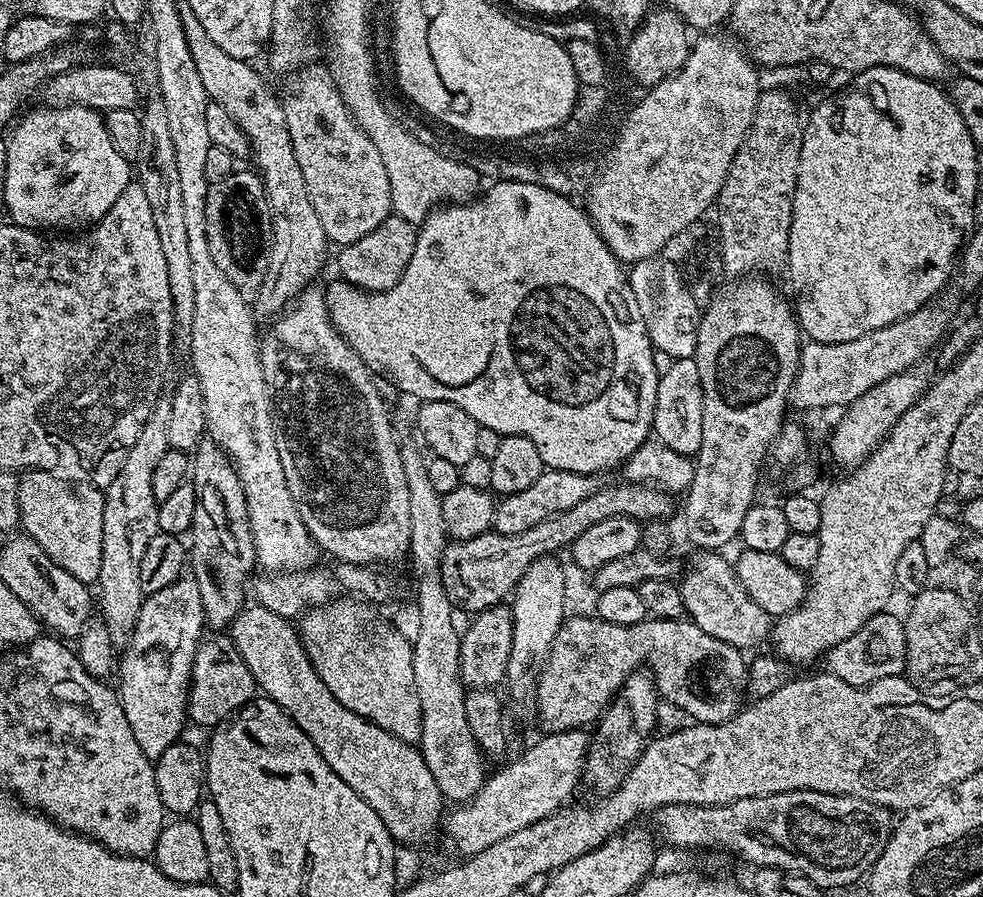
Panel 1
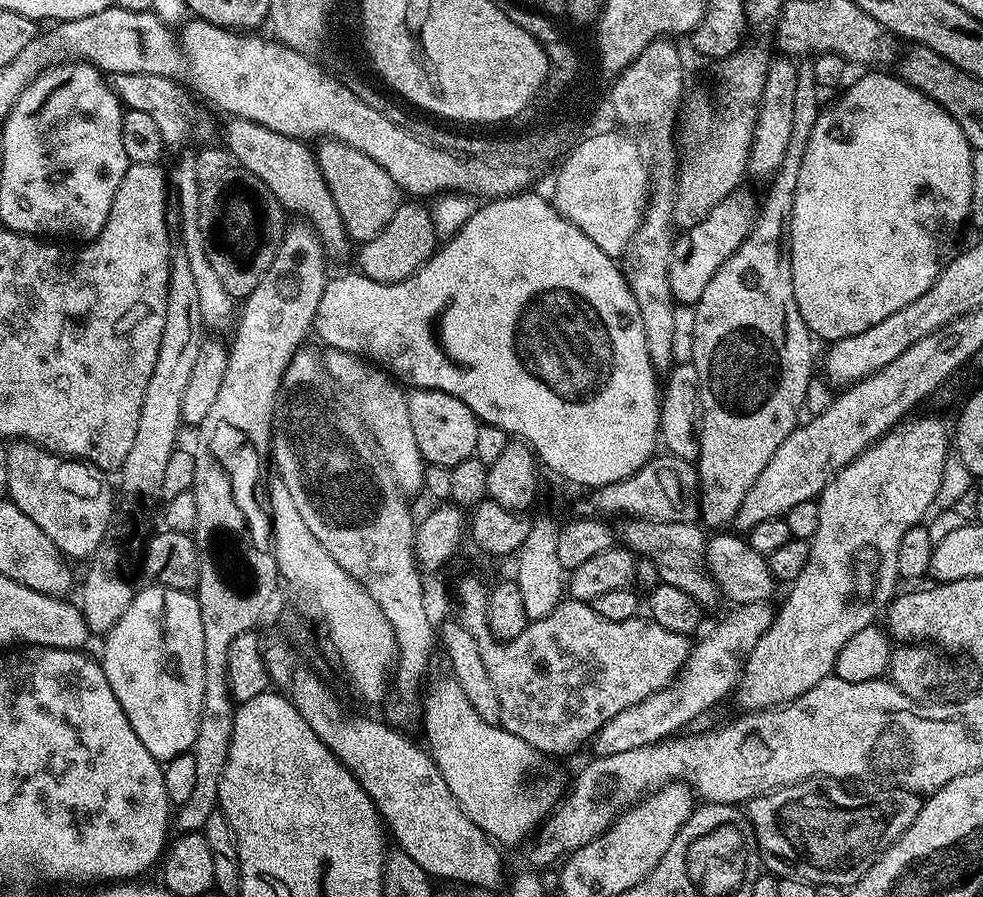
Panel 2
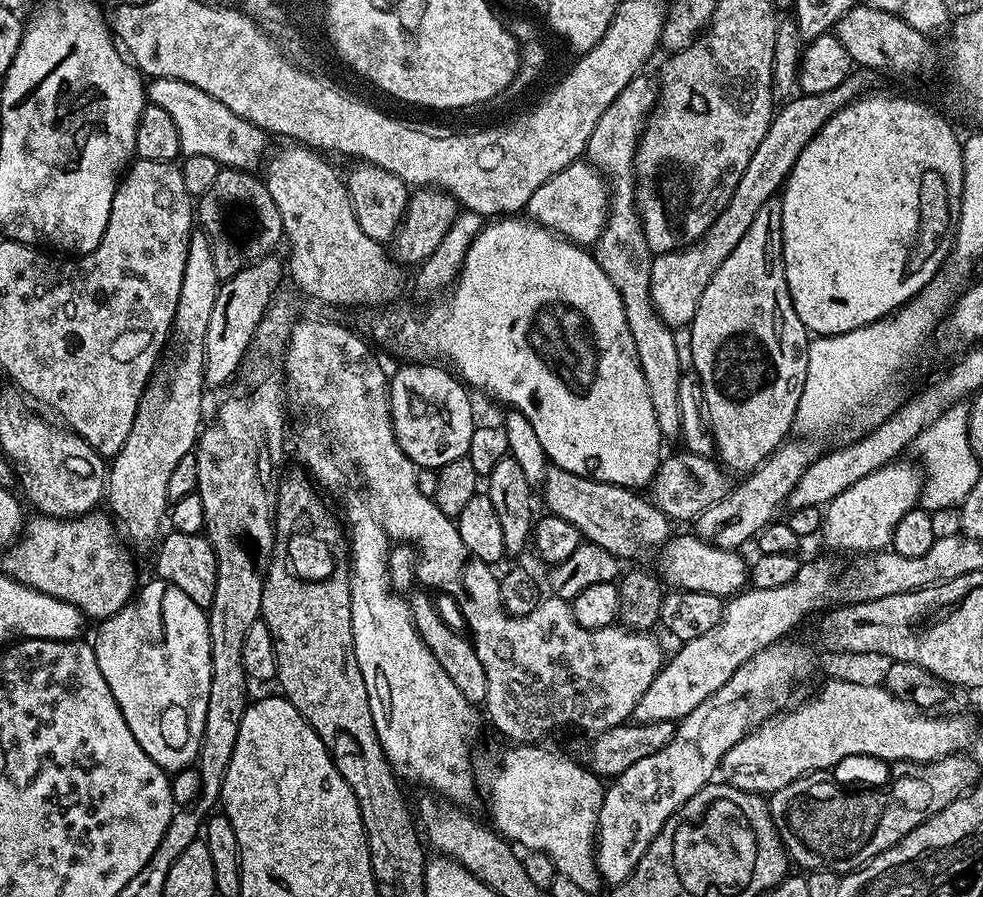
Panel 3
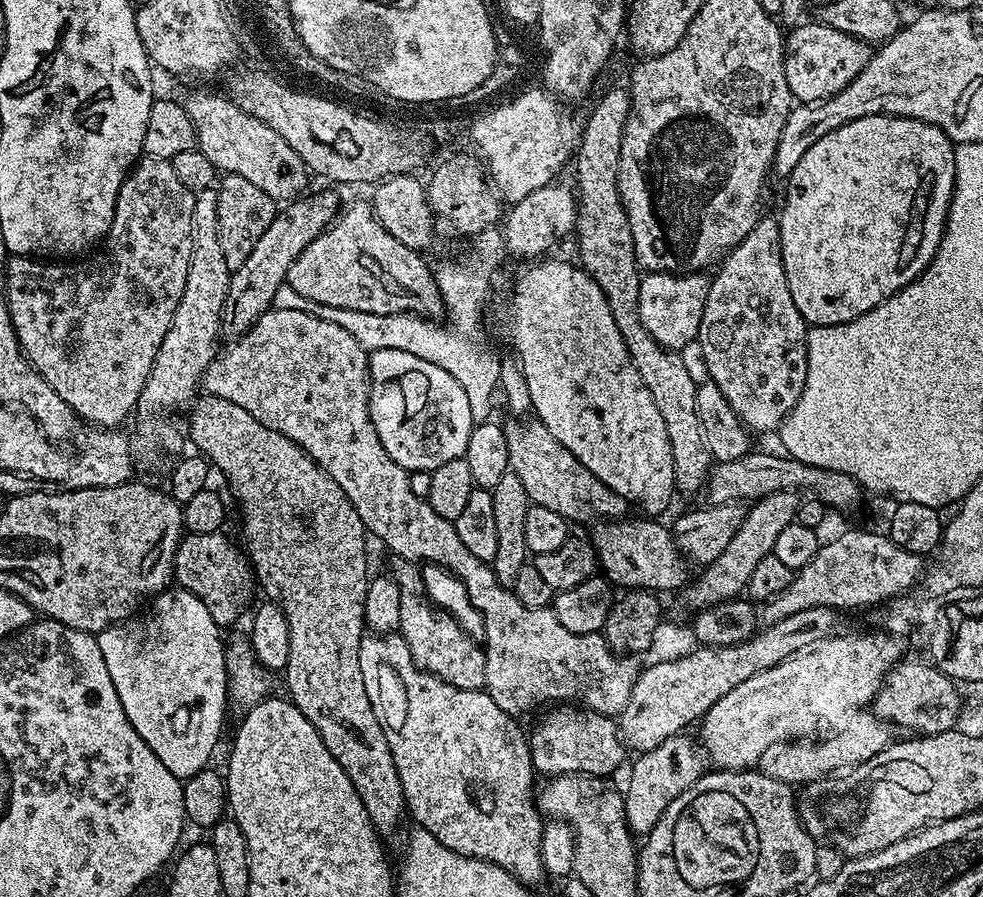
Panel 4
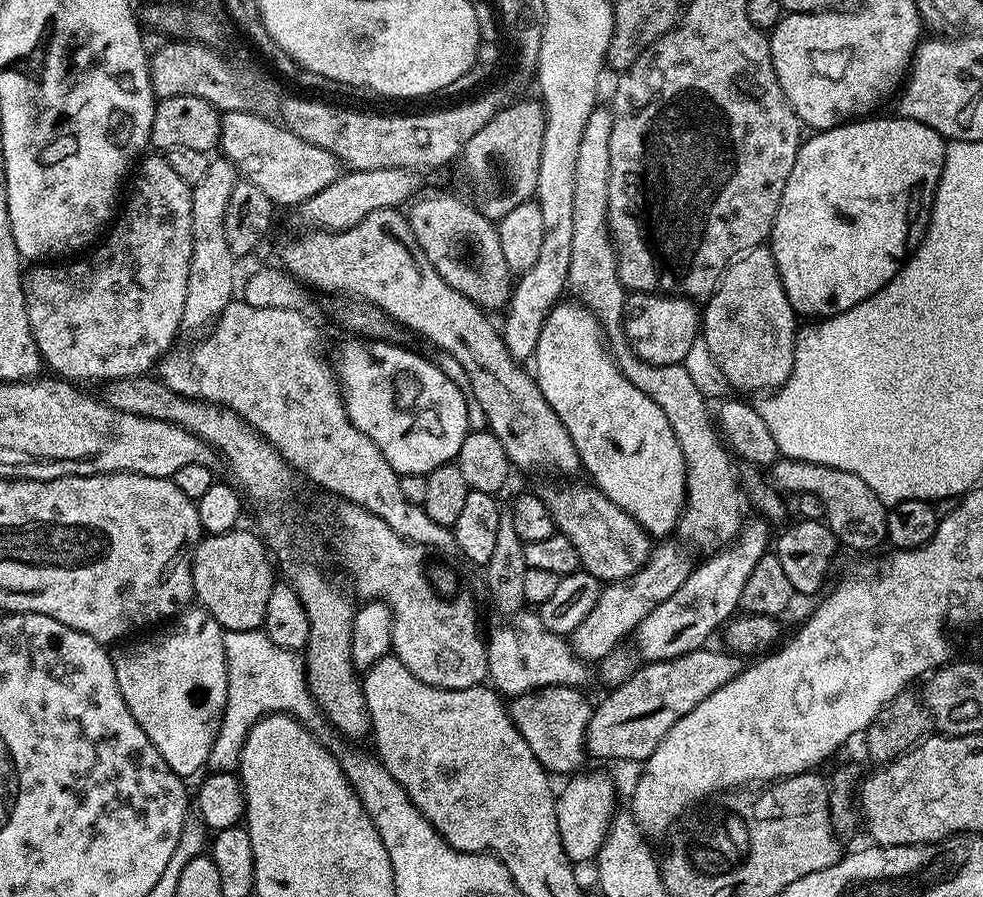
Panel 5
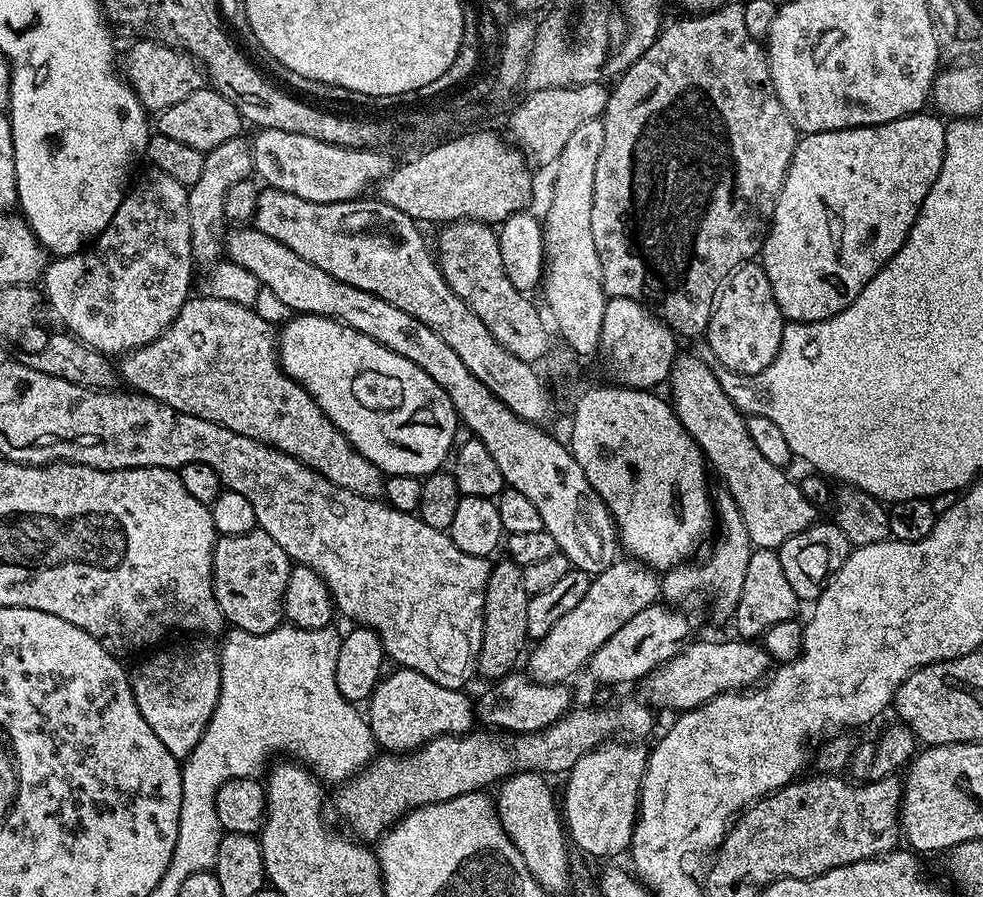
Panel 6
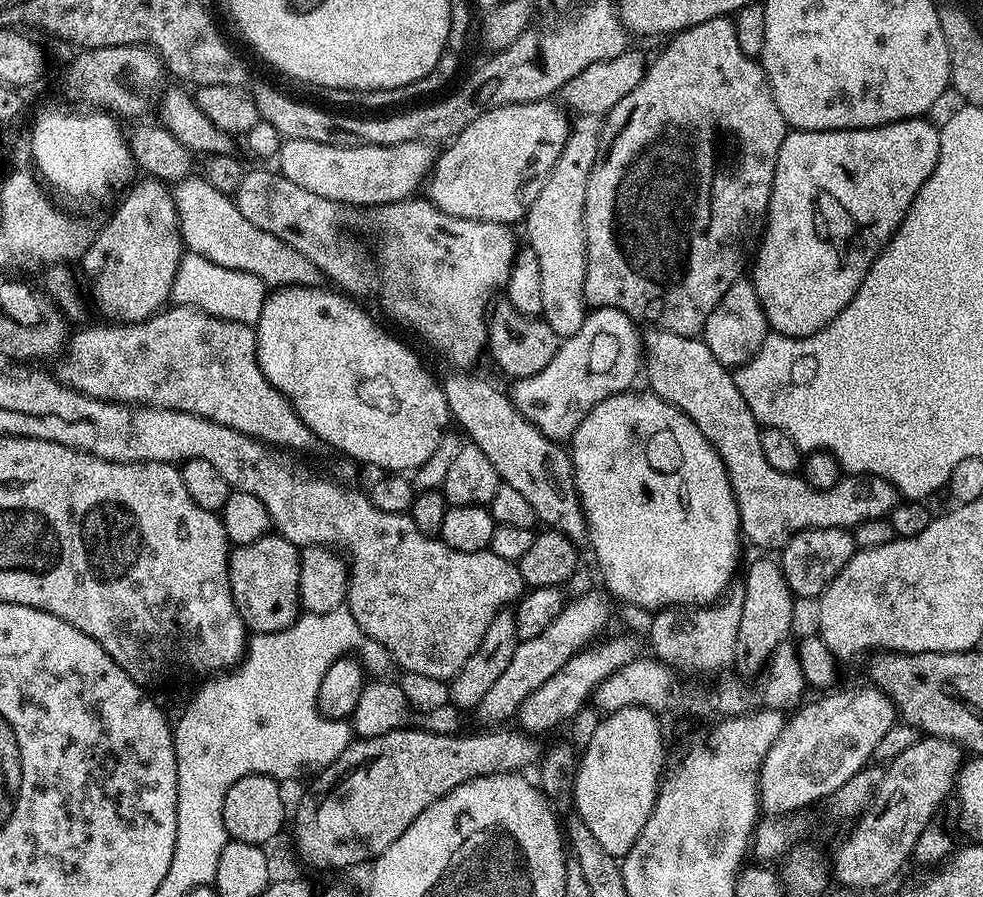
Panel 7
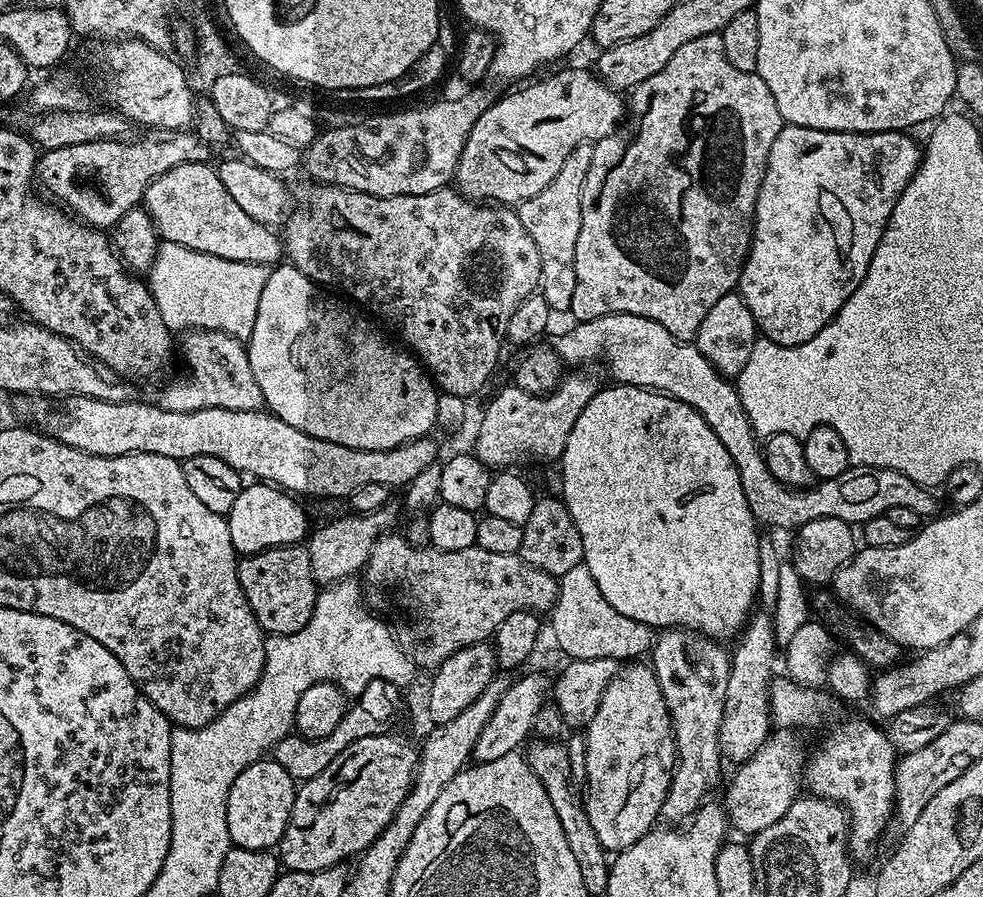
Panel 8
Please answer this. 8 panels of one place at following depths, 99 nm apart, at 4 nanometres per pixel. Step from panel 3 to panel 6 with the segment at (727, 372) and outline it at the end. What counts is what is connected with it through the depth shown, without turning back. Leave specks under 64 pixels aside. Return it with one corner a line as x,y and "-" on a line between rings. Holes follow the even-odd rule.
749,262
734,269
717,292
716,304
710,314
706,341
708,340
709,350
716,355
715,363
719,367
734,370
740,376
753,376
766,370
766,366
774,362
782,346
785,323
784,315
778,310
778,302
774,302
774,290
770,290
770,278
766,278
764,269
759,263

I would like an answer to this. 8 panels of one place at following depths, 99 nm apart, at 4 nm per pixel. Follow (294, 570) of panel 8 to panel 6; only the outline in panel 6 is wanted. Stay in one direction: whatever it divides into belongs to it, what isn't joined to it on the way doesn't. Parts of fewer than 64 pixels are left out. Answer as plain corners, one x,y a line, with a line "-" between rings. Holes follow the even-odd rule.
259,526
246,534
220,536
212,555
212,589
225,621
250,634
270,634
284,620
284,595
294,561

